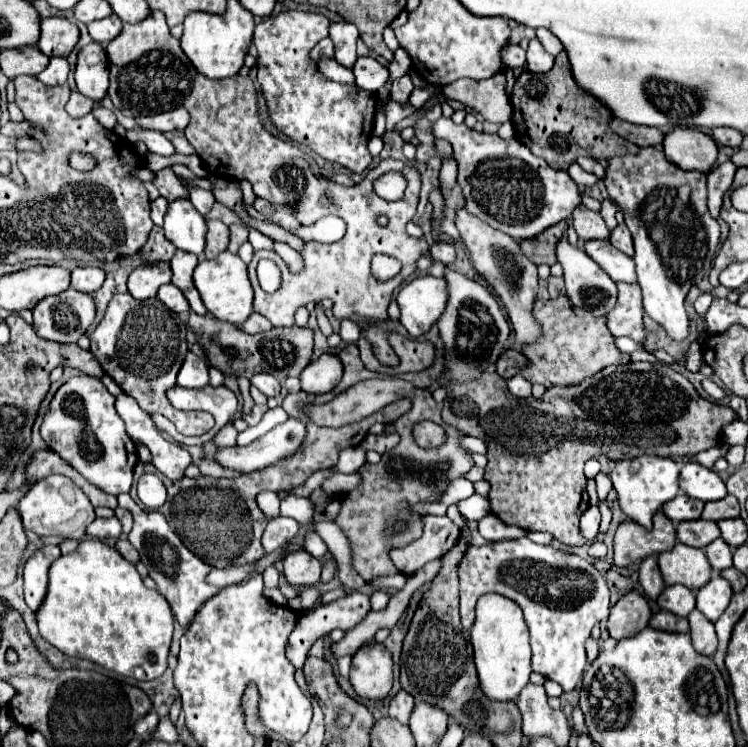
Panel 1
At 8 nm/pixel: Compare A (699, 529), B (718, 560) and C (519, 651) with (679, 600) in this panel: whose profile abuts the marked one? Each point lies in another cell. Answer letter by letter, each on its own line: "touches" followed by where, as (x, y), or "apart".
A: apart
B: apart
C: apart

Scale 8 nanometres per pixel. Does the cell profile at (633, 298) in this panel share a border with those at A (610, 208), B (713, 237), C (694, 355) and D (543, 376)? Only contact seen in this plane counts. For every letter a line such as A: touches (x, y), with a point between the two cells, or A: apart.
A: apart
B: touches (642, 298)
C: apart
D: touches (609, 328)

